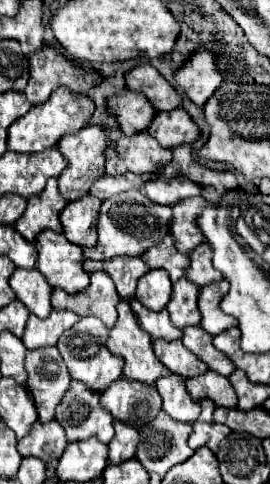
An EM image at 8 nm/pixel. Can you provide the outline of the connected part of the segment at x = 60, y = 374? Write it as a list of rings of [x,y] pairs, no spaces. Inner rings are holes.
[[[56,346],[26,354],[28,388],[36,400],[40,422],[54,420],[54,408],[70,388],[70,374]]]

